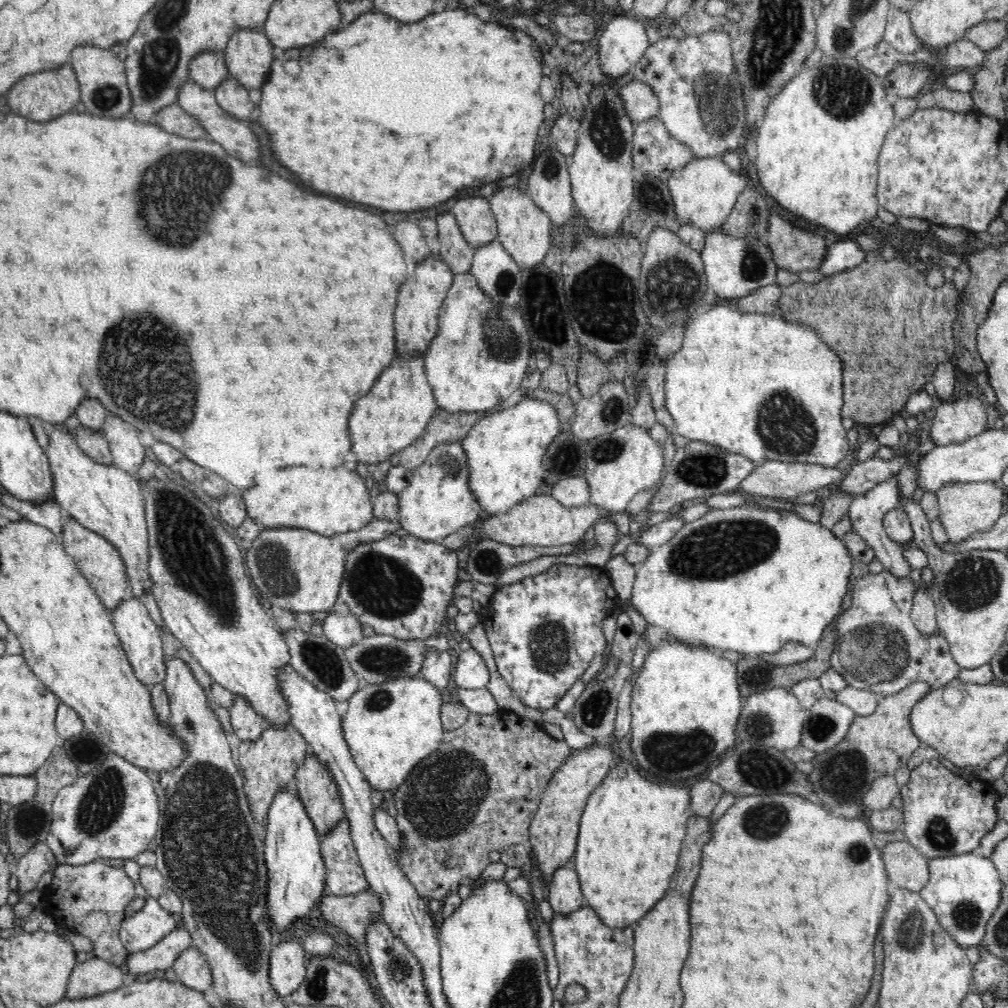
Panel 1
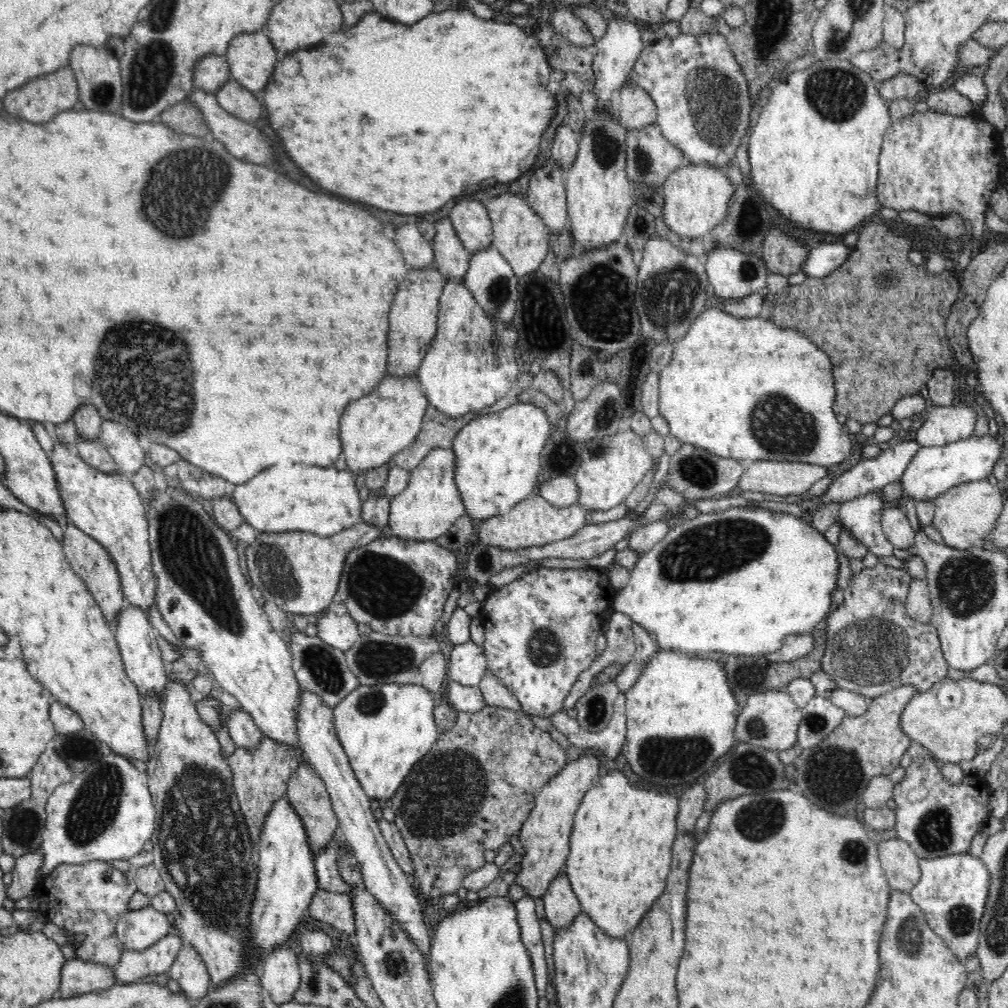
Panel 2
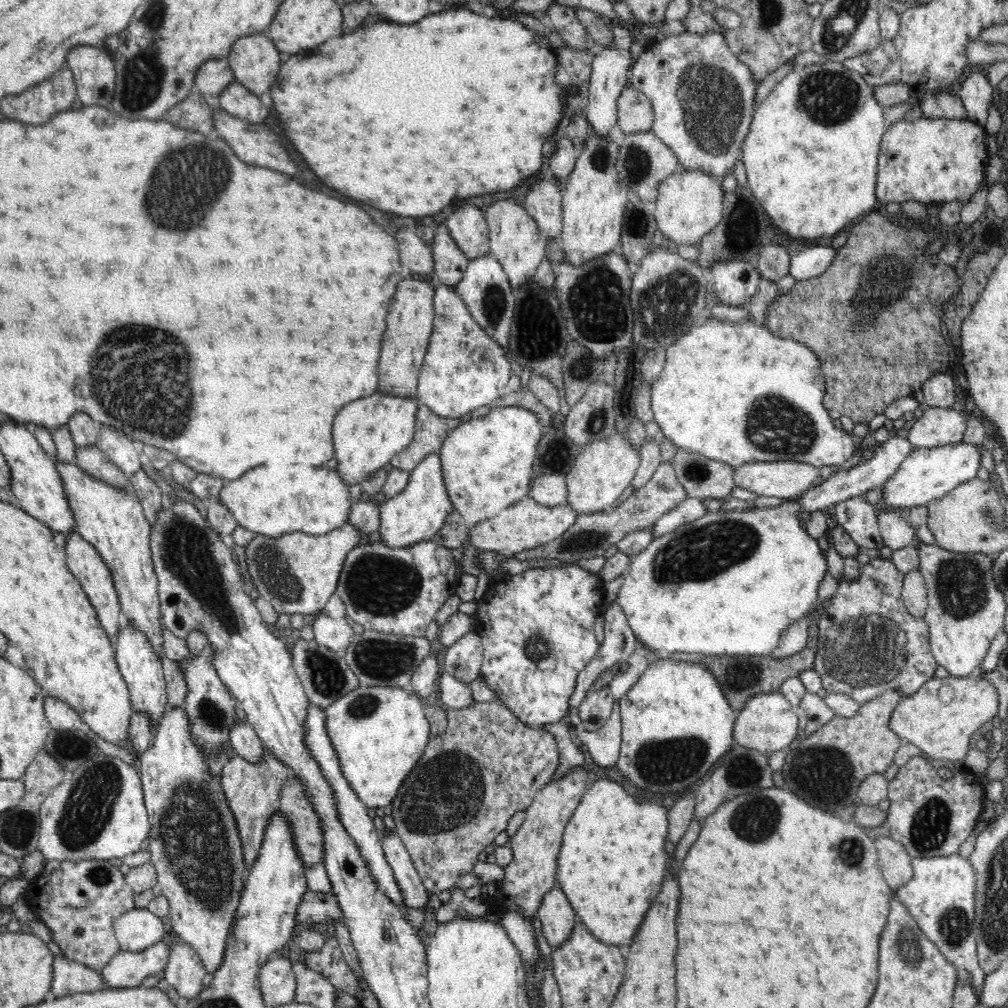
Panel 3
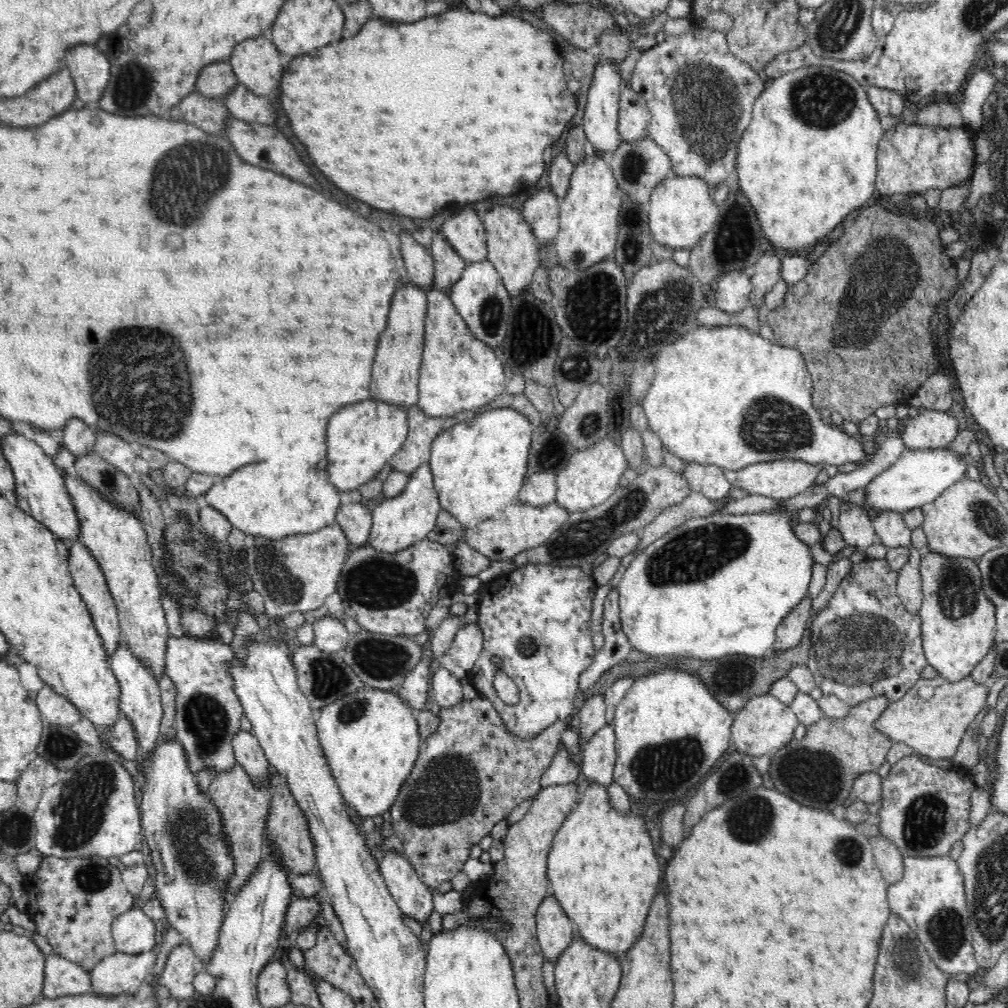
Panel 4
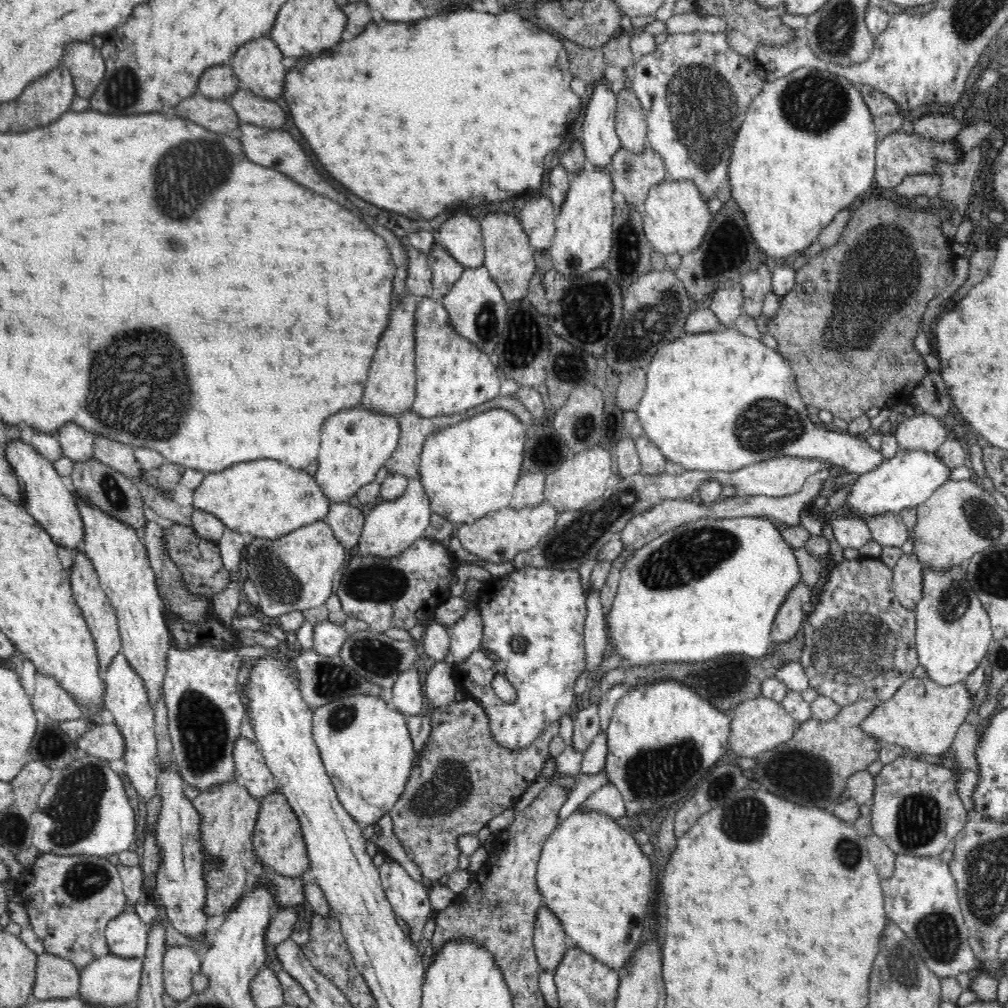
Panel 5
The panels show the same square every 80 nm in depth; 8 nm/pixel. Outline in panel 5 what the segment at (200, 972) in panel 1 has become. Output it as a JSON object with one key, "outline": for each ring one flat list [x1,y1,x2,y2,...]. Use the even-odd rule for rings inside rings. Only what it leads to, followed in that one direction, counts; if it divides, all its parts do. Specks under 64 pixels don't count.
{"outline":[[168,946,163,958,164,990,176,1002,186,1000,192,993,192,976,201,972,200,958,192,947]]}

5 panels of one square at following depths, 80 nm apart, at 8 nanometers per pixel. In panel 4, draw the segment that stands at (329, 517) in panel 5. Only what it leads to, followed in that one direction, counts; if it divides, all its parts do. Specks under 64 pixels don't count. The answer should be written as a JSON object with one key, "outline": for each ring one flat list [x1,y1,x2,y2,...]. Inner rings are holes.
{"outline":[[345,500,336,512,336,523,338,527,342,527,344,535,348,538,348,544,362,547,372,530,372,511,364,502,351,503]]}

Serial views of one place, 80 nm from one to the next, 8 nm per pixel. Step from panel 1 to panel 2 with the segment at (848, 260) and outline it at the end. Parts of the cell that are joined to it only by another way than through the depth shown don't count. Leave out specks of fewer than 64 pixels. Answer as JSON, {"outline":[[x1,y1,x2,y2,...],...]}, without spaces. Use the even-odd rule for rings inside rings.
{"outline":[[822,244,816,246,810,256,800,266,800,272,806,273,810,278,821,279,830,275,836,268,841,267,849,260,851,248,846,244,838,246,838,252,830,252,830,246,834,244]]}

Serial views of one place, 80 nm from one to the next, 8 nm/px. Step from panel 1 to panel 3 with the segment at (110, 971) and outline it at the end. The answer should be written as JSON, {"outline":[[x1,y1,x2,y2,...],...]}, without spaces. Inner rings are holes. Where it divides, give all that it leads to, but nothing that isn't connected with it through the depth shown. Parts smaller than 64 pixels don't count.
{"outline":[[55,956,52,962,52,986,49,996,63,997,78,993,91,993,105,988,102,973,88,965]]}

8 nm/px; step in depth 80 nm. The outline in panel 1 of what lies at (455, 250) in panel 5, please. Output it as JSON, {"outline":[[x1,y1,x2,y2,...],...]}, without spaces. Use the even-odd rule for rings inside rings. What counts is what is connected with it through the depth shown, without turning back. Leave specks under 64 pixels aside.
{"outline":[[468,196,456,201,452,211,464,239,474,250,497,240,496,217,489,200,483,196]]}

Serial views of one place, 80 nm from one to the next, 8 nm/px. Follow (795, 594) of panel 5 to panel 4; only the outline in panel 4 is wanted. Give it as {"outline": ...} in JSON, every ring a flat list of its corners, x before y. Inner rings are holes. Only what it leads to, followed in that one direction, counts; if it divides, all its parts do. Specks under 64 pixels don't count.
{"outline":[[806,596,804,600,800,600,800,604,796,604,796,608,790,610,788,616,784,616,780,626,776,628,776,642,772,650,790,650,798,646,810,616,812,616,812,599]]}

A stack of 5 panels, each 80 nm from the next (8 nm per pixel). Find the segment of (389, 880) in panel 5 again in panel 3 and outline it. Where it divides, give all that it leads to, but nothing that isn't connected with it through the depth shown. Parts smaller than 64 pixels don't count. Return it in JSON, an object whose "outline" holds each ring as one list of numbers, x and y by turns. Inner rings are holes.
{"outline":[[384,829,383,849,384,857,394,871,396,883,404,895,404,905,410,908,426,909,430,894,396,830]]}

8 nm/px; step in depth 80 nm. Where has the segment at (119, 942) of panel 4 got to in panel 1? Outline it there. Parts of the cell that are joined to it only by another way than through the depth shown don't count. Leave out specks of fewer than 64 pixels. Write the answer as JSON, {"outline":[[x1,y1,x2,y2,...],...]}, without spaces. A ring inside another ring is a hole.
{"outline":[[148,896,144,906,121,921,121,942,129,954,142,952,160,943,178,926,171,912,160,907,157,899]]}

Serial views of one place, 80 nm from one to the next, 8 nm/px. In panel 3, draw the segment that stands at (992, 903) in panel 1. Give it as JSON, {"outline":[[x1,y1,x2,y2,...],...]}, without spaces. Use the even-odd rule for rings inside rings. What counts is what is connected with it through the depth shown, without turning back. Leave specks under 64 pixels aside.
{"outline":[[956,854,948,856,932,856,932,858,914,858,912,859,912,869,914,876,910,882,906,882,902,888,892,888,892,896,898,901,902,901,908,907,908,913,916,919,922,932,936,944,936,947,946,955,946,959,956,967,956,970,966,970,970,976,976,978,976,982,982,978,984,972,978,966,977,942,975,939,976,905,974,905,974,896,976,896,976,869,968,859]]}

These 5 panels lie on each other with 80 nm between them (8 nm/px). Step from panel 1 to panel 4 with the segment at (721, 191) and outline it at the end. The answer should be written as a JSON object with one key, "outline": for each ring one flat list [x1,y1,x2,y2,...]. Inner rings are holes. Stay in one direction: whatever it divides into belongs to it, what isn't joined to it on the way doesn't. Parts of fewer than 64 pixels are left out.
{"outline":[[670,174,664,178,652,192,648,202,650,220,650,233,653,241,658,241,665,248,692,250,705,234,717,224,719,220,719,207,713,200,714,191,706,181,696,176,676,176]]}

